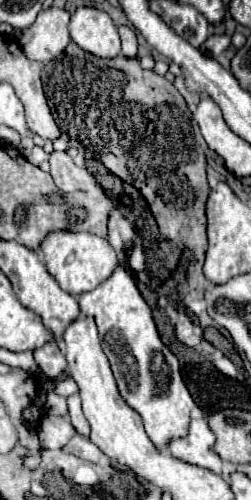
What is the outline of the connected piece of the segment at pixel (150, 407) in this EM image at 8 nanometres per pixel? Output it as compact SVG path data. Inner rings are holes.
M121 259L121 265L117 265L113 275L109 279L105 279L99 287L95 287L89 293L81 293L79 295L79 305L81 305L81 313L91 315L97 323L103 351L105 351L109 363L111 363L111 369L113 369L113 375L115 375L115 381L117 381L117 387L119 387L123 399L127 401L127 405L131 409L135 409L143 417L145 431L147 431L149 439L155 443L155 447L165 449L167 443L173 437L183 437L187 433L189 419L191 419L191 409L193 409L195 401L193 401L189 389L183 383L177 357L169 351L169 347L165 347L161 343L155 321L151 317L151 309L145 303L145 299L141 297L137 285L135 285L135 279L131 277L131 271L123 263L125 261Z

